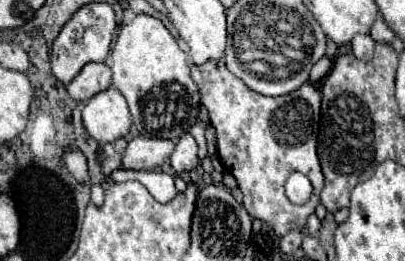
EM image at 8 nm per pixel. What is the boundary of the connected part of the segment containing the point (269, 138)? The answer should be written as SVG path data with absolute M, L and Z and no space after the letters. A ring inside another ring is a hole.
M225 58L219 60L207 60L201 66L191 68L191 78L201 90L201 102L209 112L211 126L217 132L217 152L221 158L223 168L235 176L241 192L243 192L243 206L245 210L263 222L267 222L277 236L287 234L289 230L303 230L307 224L307 218L315 212L315 206L319 204L319 192L323 188L323 174L317 158L317 132L319 132L319 106L321 106L321 94L313 84L303 84L299 90L285 94L285 96L263 96L253 92L249 86L243 84L241 78L231 74L225 66ZM293 172L301 172L311 180L313 194L307 204L297 206L289 202L285 196L285 182Z

